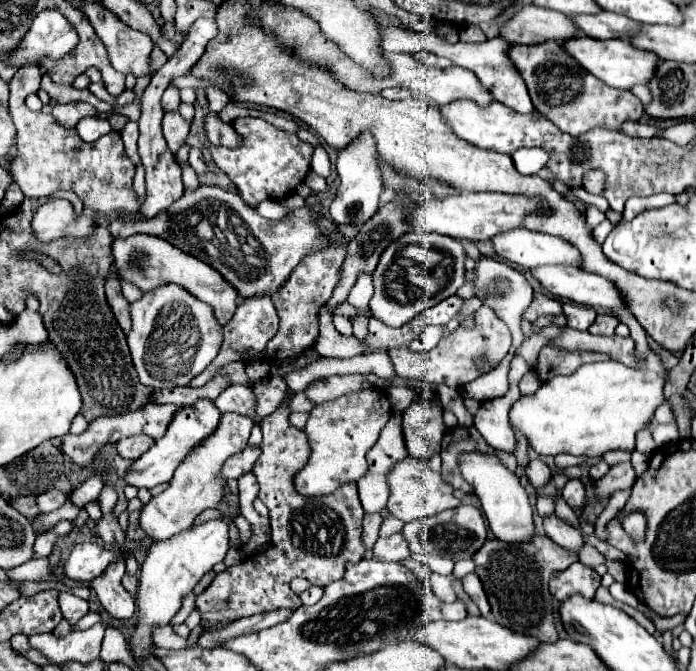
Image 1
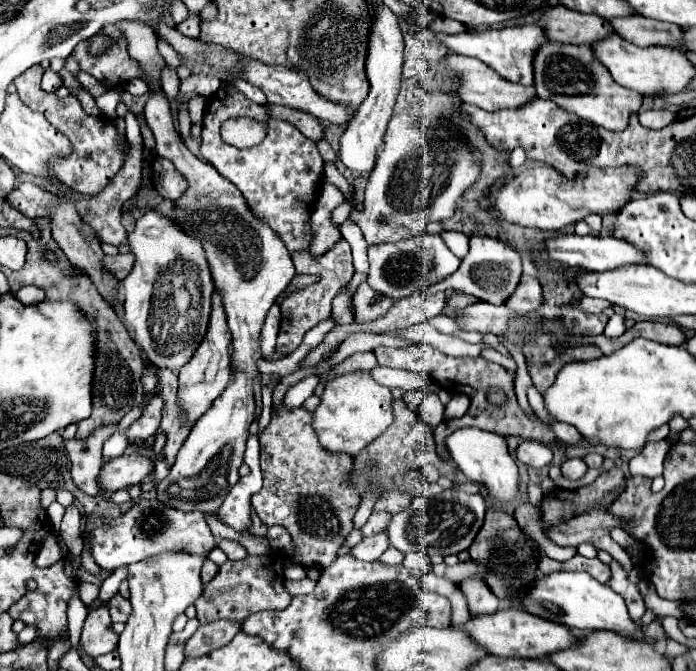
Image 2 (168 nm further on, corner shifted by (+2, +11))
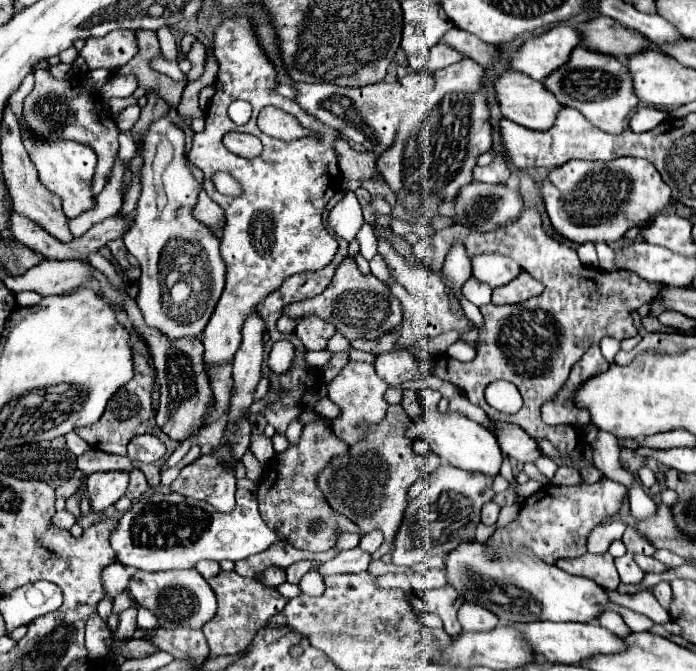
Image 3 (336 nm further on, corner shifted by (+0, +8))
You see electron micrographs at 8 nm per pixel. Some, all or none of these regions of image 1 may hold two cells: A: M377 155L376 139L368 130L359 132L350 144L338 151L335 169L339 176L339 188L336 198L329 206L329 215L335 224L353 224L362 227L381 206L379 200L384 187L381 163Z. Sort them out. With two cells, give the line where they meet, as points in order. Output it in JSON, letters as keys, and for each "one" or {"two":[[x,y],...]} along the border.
{"A":"one"}

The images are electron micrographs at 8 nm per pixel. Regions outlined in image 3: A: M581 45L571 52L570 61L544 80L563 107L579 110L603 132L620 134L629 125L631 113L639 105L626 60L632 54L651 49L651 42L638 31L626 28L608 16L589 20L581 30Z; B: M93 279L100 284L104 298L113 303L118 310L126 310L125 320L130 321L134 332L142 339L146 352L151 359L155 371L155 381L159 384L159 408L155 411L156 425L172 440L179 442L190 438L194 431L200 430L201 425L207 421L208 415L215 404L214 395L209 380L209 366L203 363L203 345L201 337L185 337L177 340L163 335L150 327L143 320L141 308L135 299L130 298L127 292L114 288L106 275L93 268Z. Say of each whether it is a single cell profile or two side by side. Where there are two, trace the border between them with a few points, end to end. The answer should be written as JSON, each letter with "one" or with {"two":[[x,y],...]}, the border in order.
{"A":{"two":[[581,45],[603,53],[625,60]]},"B":"one"}

